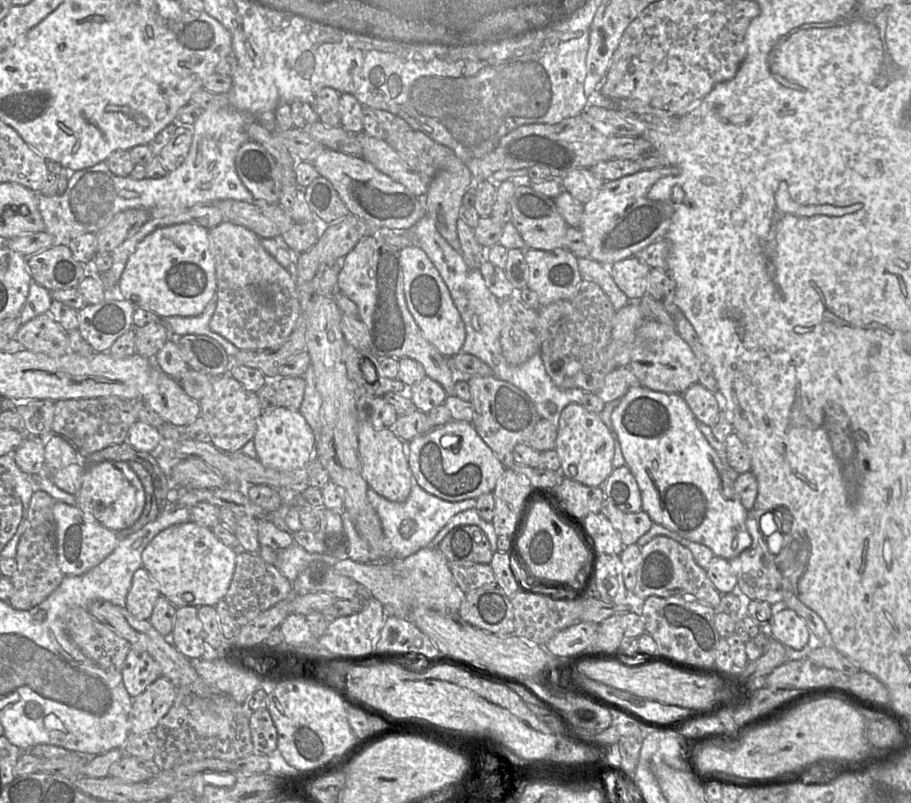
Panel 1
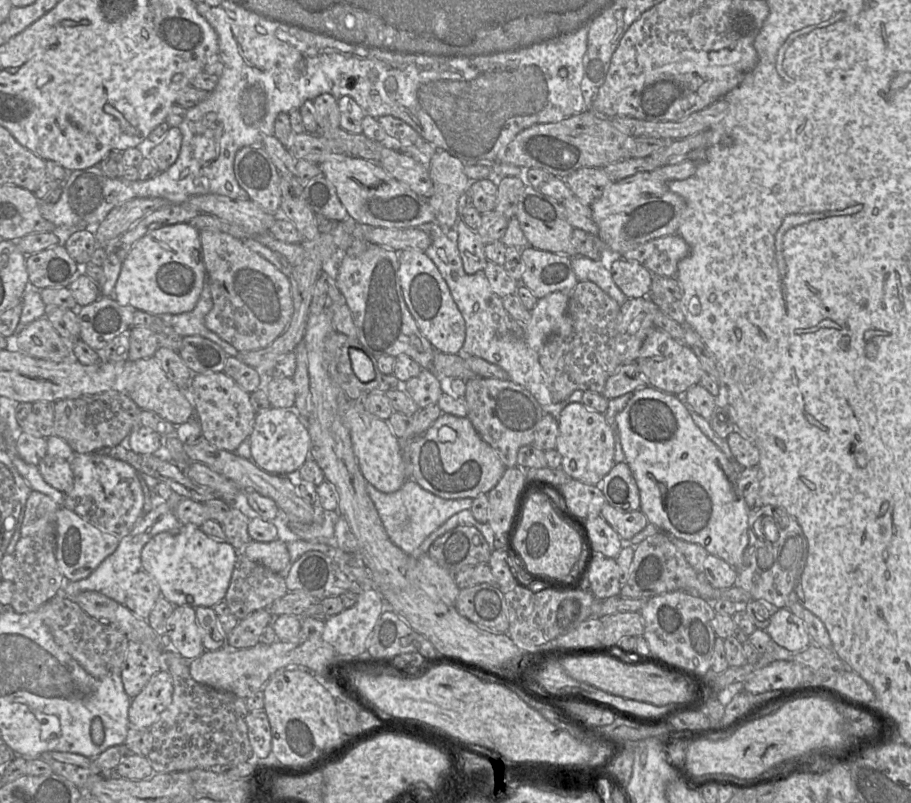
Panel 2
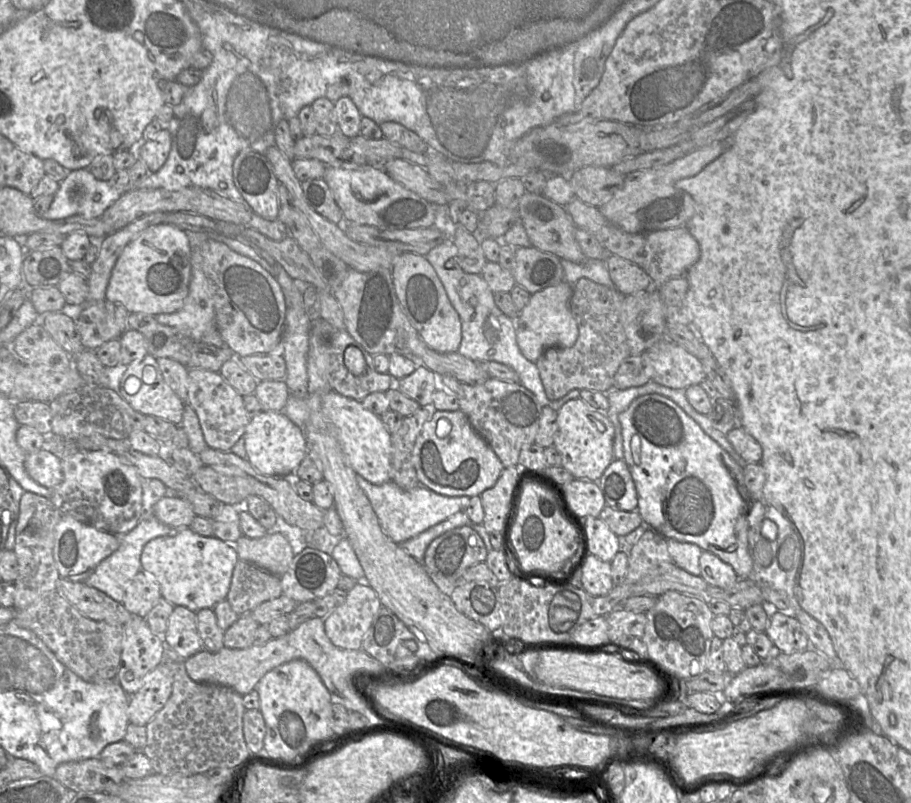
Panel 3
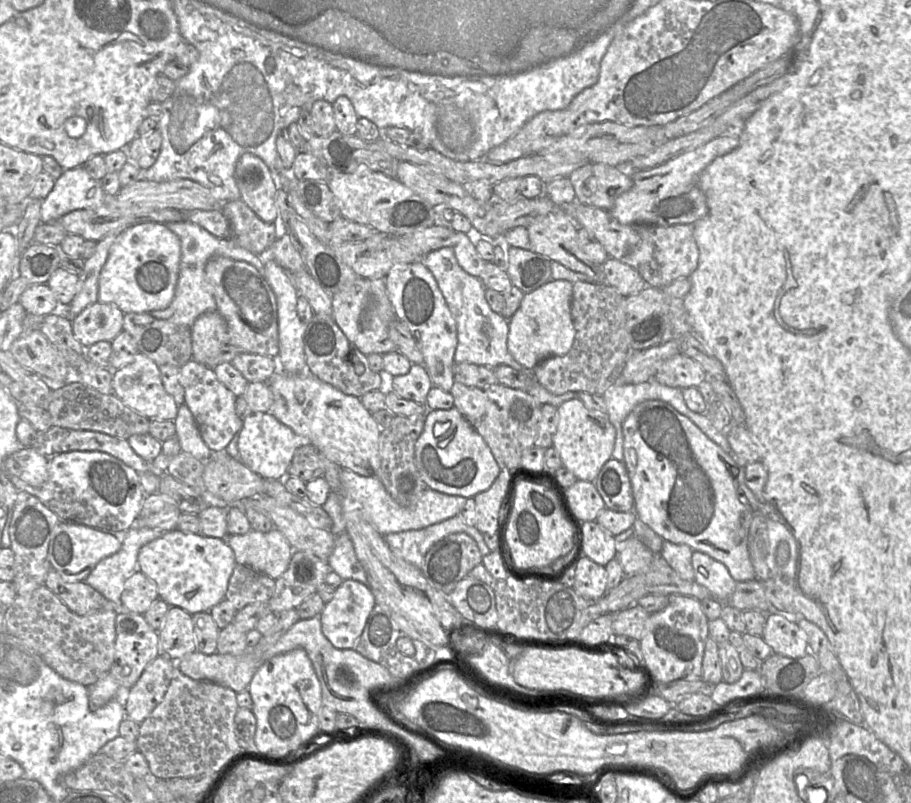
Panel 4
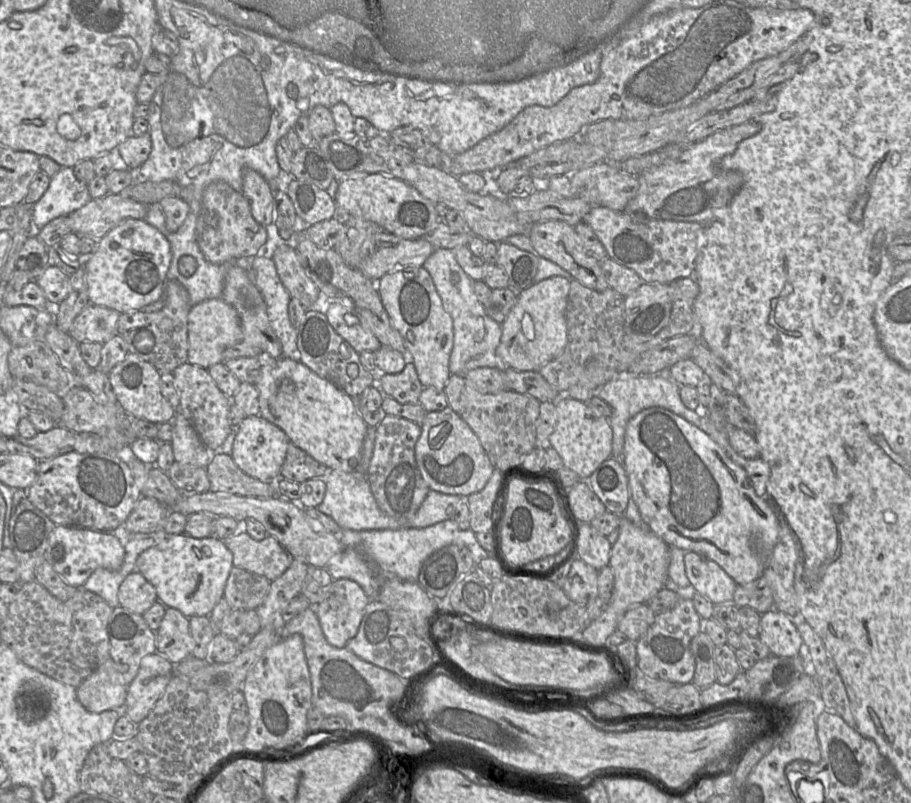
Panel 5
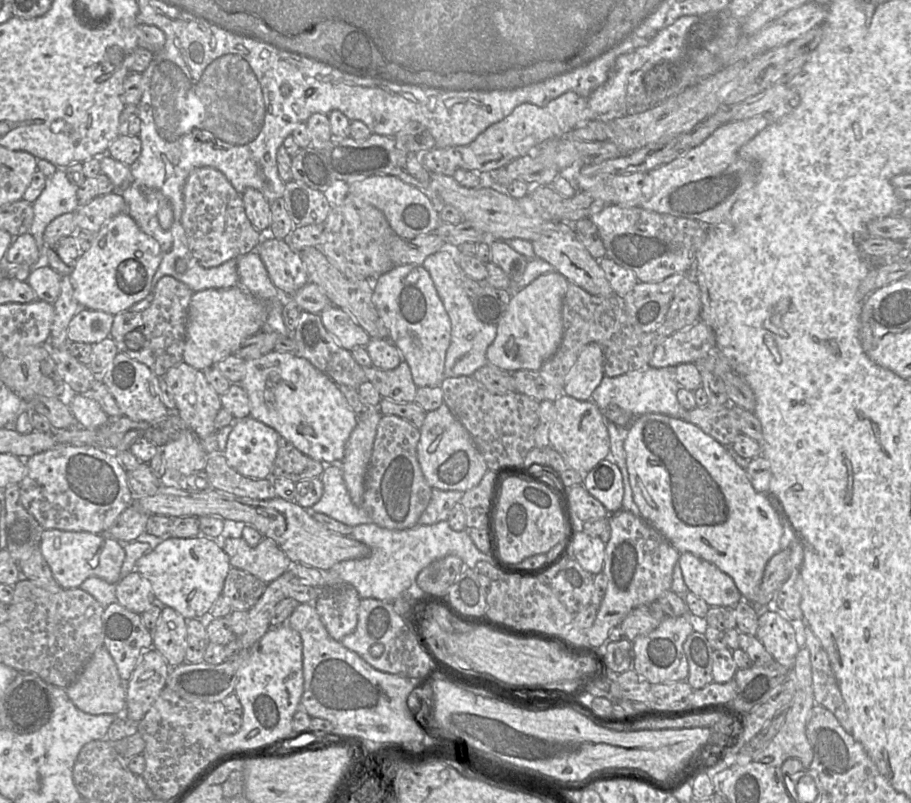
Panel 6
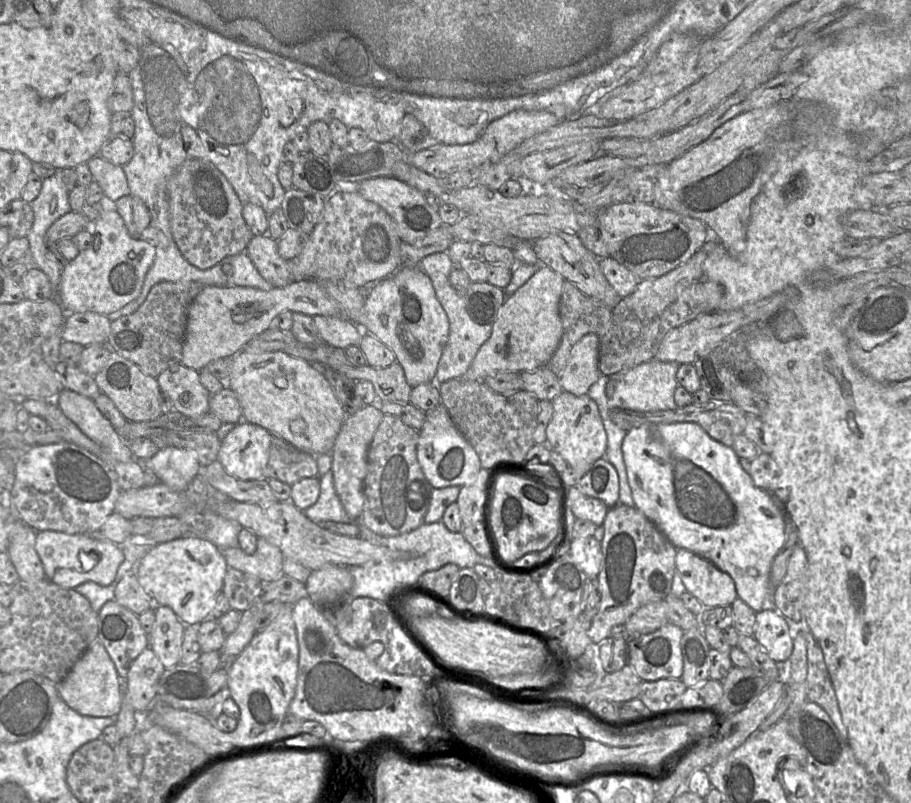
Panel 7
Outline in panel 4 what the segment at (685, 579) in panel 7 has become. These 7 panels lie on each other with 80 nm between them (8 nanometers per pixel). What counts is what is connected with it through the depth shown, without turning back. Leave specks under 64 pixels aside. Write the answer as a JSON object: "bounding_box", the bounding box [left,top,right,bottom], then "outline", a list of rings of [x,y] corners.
{"bounding_box":[692,551,737,603],"outline":[[[700,551],[693,552],[692,566],[695,573],[694,581],[706,587],[714,599],[728,603],[736,589],[737,581],[731,576],[727,567]]]}

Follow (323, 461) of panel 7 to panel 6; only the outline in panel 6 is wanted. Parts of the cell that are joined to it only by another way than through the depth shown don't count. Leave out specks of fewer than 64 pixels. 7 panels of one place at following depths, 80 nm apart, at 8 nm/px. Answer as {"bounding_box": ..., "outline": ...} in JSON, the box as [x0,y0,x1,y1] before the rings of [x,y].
{"bounding_box":[307,464,372,527],"outline":[[[327,464],[320,479],[323,494],[320,500],[307,510],[328,515],[351,527],[372,523],[362,506],[353,504],[339,464]]]}

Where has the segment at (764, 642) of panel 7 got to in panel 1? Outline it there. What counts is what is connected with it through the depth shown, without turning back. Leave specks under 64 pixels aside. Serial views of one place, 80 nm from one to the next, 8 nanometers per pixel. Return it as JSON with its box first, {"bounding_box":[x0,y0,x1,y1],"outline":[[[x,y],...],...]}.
{"bounding_box":[771,609,814,649],"outline":[[[782,609],[773,615],[771,620],[771,634],[786,648],[803,649],[811,635],[814,635],[806,621],[794,610]]]}

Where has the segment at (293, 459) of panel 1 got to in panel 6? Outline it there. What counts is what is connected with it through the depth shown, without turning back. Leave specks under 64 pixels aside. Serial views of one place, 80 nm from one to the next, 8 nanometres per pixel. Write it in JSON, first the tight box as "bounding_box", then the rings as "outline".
{"bounding_box":[221,417,280,479],"outline":[[[252,417],[235,420],[233,425],[233,429],[227,438],[225,450],[221,453],[227,464],[246,477],[253,479],[271,477],[280,435],[273,428]]]}

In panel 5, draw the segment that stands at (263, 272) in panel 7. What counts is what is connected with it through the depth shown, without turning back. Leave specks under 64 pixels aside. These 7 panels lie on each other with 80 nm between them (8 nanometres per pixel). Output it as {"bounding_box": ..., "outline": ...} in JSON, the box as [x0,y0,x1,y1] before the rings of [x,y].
{"bounding_box":[271,241,329,315],"outline":[[[285,241],[276,248],[271,259],[291,298],[298,299],[307,310],[317,310],[325,315],[329,300],[322,297],[316,284],[307,275],[293,247]]]}

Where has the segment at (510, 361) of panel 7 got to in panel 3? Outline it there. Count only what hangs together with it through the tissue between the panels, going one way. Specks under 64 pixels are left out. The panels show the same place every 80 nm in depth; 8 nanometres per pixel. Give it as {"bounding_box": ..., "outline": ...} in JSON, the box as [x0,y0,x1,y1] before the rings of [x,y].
{"bounding_box":[515,281,578,363],"outline":[[[562,281],[531,294],[529,302],[515,319],[516,341],[523,356],[536,363],[542,353],[550,347],[567,348],[578,338],[578,327],[571,312],[572,285]]]}

